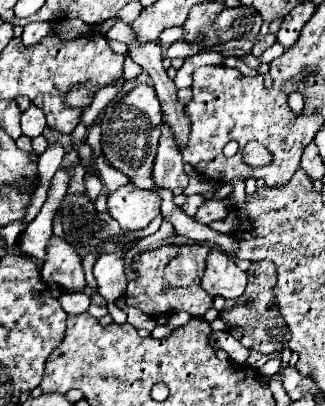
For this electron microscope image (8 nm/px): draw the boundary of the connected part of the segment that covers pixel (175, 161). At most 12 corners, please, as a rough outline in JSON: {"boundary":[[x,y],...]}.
{"boundary":[[167,122],[161,124],[153,180],[185,188],[189,178]]}

